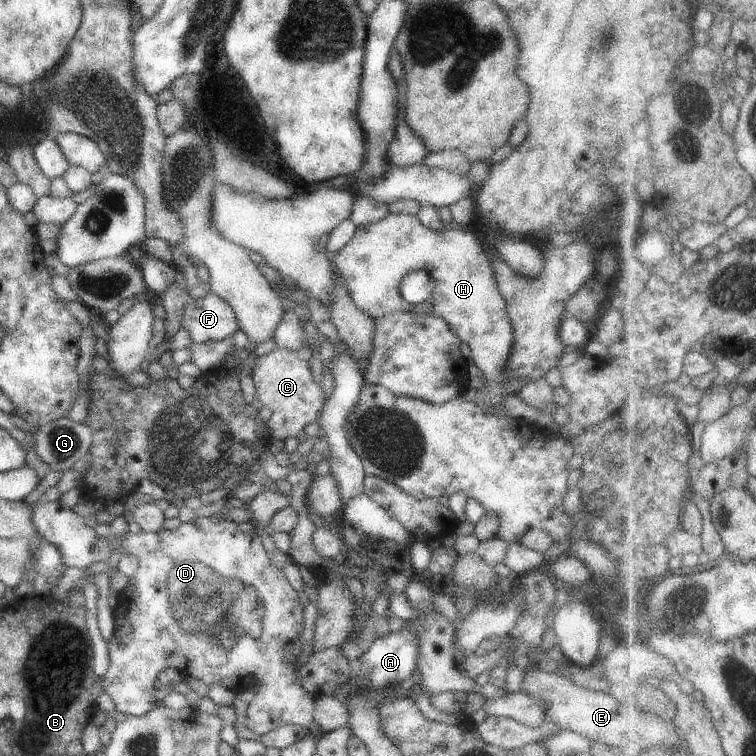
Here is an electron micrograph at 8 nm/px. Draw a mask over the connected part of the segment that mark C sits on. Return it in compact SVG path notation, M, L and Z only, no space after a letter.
M321 332L316 336L314 344L306 343L297 349L276 347L270 354L257 358L255 372L251 375L256 385L258 400L272 410L272 417L268 421L271 439L285 441L286 438L299 437L308 424L318 422L325 404L322 392L322 382L316 382L310 369L310 359L314 350L320 349L325 340Z

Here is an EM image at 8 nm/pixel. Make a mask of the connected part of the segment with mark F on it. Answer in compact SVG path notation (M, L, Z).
M209 294L202 299L193 299L191 304L183 310L183 326L191 336L192 343L206 343L209 341L218 341L220 339L226 339L232 337L235 332L239 330L239 323L232 309L232 306L219 298L217 295Z

